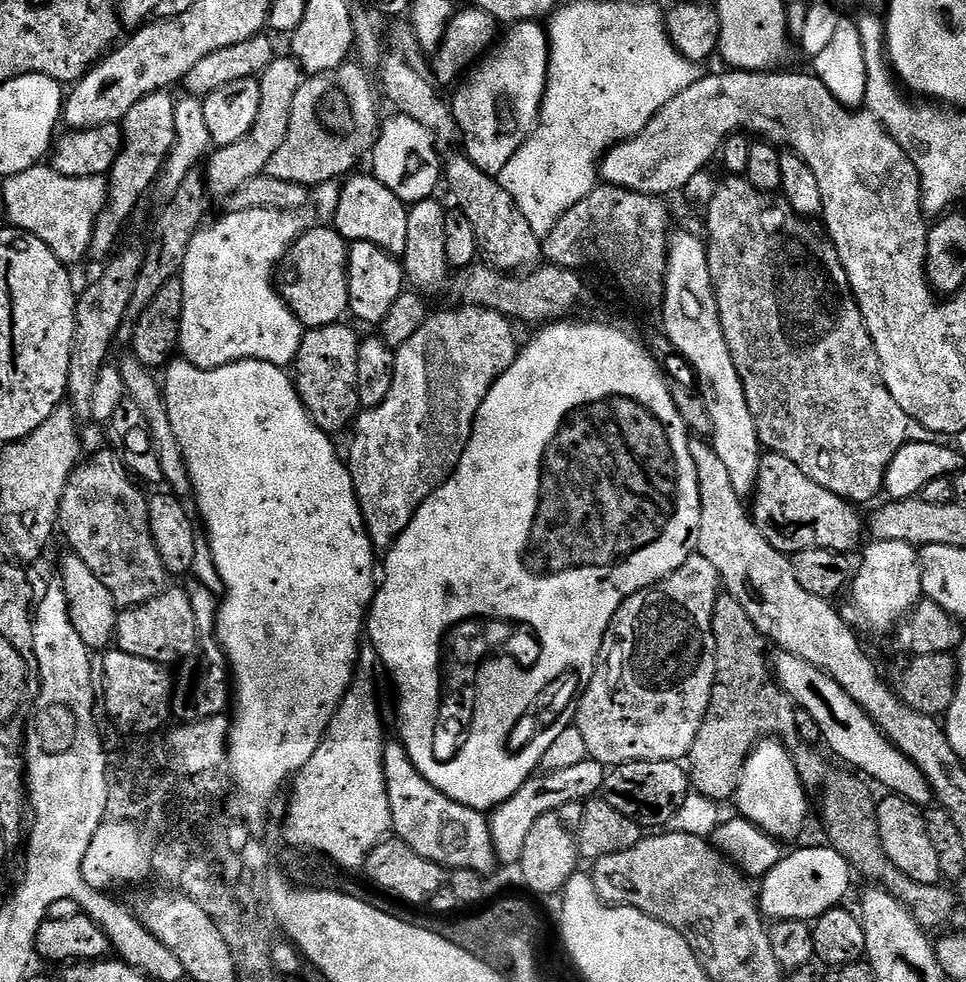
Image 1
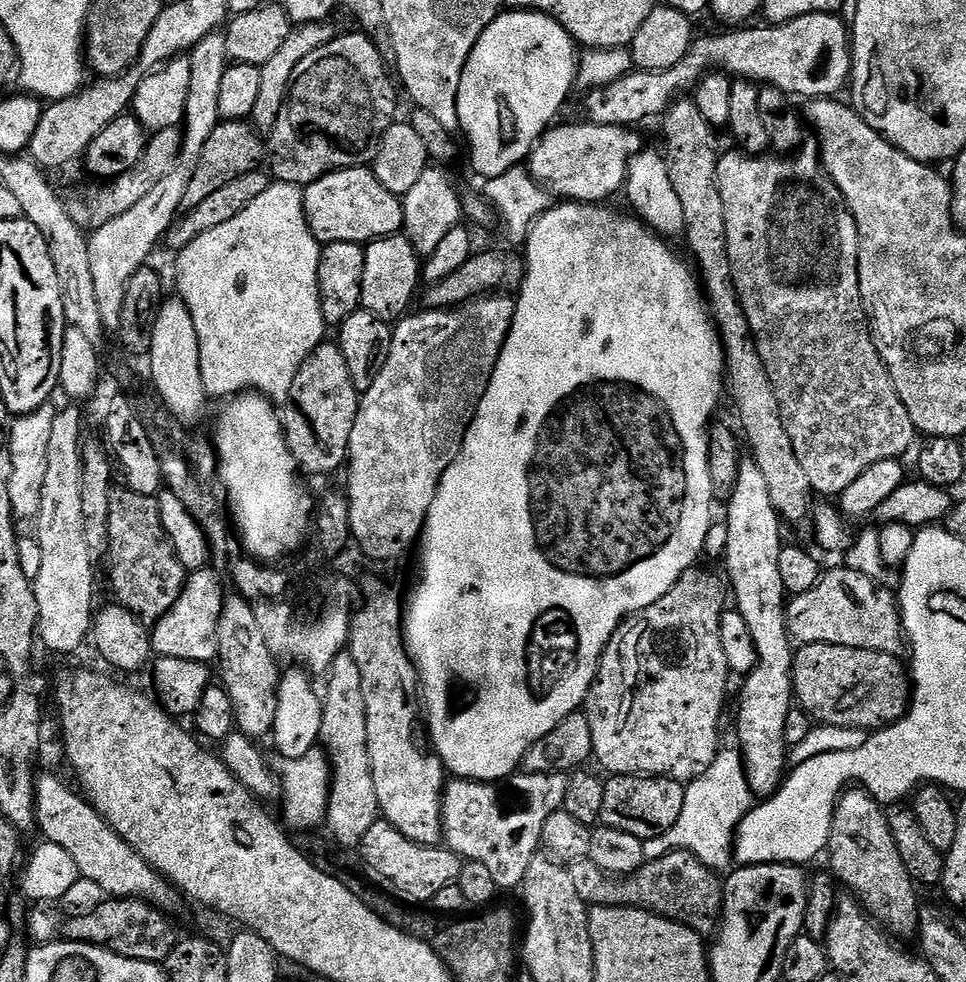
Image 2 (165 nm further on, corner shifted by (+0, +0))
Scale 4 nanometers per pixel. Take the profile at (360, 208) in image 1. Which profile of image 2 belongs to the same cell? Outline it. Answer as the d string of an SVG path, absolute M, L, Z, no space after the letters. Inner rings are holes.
M371 167L343 168L337 172L326 174L318 178L313 184L303 189L304 213L306 222L314 234L314 238L321 245L338 242L354 242L361 246L374 240L381 240L383 236L395 236L404 227L404 205L401 197L396 196L382 182L378 182L375 171Z

